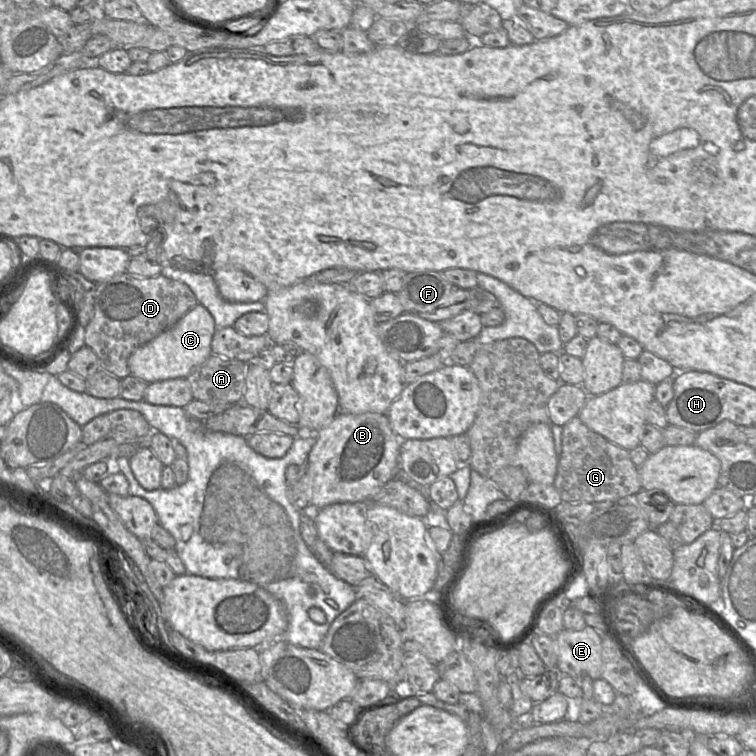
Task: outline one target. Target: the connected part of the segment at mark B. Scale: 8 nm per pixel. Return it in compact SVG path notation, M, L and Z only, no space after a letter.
M386 413L338 414L316 434L316 442L306 461L306 474L312 481L311 513L335 503L364 503L387 482L395 479L399 471L402 440L392 430Z

